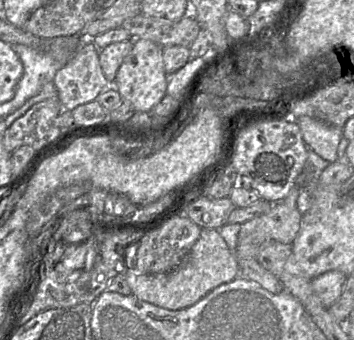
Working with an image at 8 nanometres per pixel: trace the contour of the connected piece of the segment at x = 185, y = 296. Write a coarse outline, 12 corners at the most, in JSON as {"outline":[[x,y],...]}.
{"outline":[[202,228],[188,257],[161,274],[125,273],[132,295],[192,306],[239,276],[219,229]]}

